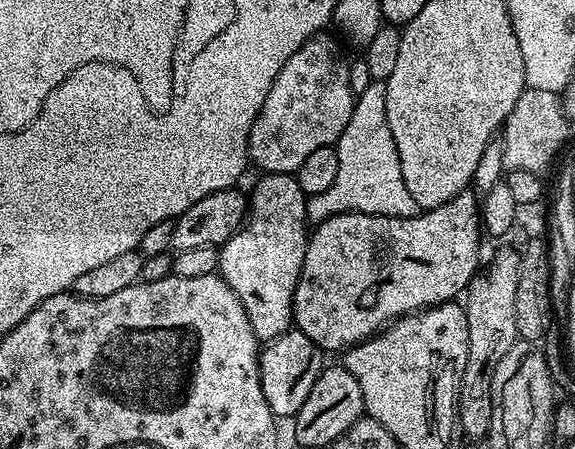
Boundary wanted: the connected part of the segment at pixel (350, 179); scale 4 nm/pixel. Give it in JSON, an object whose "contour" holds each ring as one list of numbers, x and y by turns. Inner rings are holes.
{"contour":[[384,82,369,83,367,89,354,98,351,121,347,121,347,129,343,129,335,146,339,153,339,174,326,192,306,198,305,214,310,224,316,225,331,216,351,211,400,219,420,214,418,202,403,181,399,149,395,146,395,137,391,137,391,125,387,125,387,89]]}

